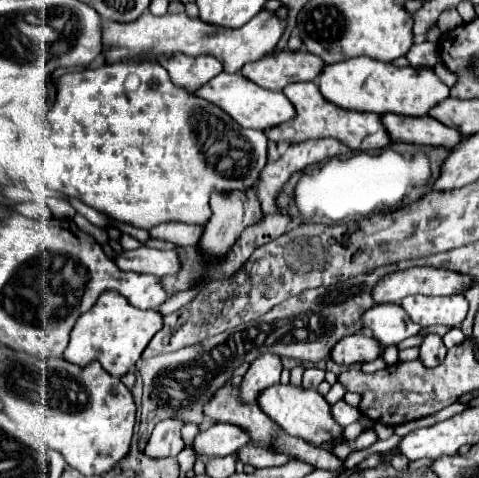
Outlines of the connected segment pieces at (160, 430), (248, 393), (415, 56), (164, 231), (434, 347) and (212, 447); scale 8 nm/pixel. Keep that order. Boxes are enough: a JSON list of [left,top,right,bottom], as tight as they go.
[[144,419,186,457],[240,353,282,401],[406,43,440,67],[150,221,204,247],[420,333,446,367],[194,423,250,455]]

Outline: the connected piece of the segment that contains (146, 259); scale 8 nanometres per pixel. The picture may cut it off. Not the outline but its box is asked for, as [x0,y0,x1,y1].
[116,245,180,277]

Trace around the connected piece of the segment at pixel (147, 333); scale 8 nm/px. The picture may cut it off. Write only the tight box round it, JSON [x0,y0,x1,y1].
[64,291,162,377]

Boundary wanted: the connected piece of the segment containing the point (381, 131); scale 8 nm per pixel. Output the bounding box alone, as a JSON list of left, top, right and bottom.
[264,83,390,151]

